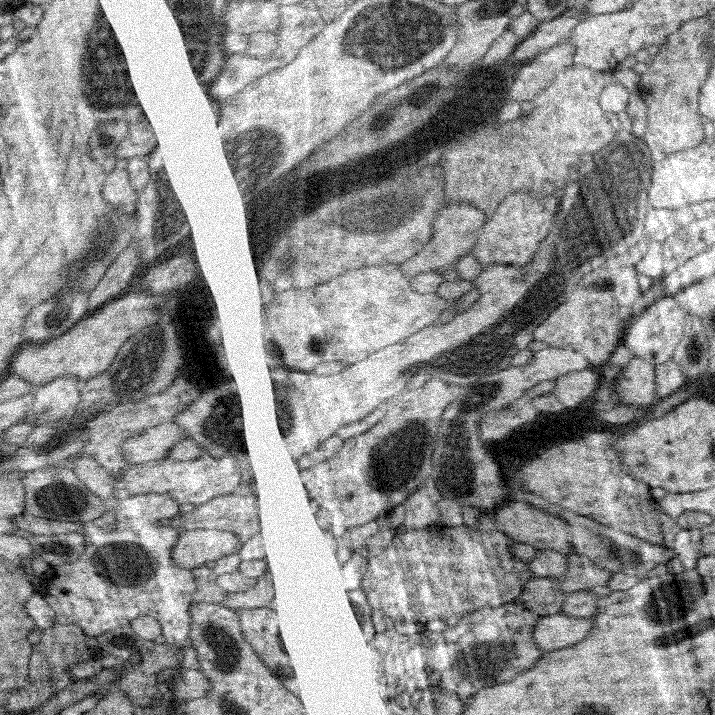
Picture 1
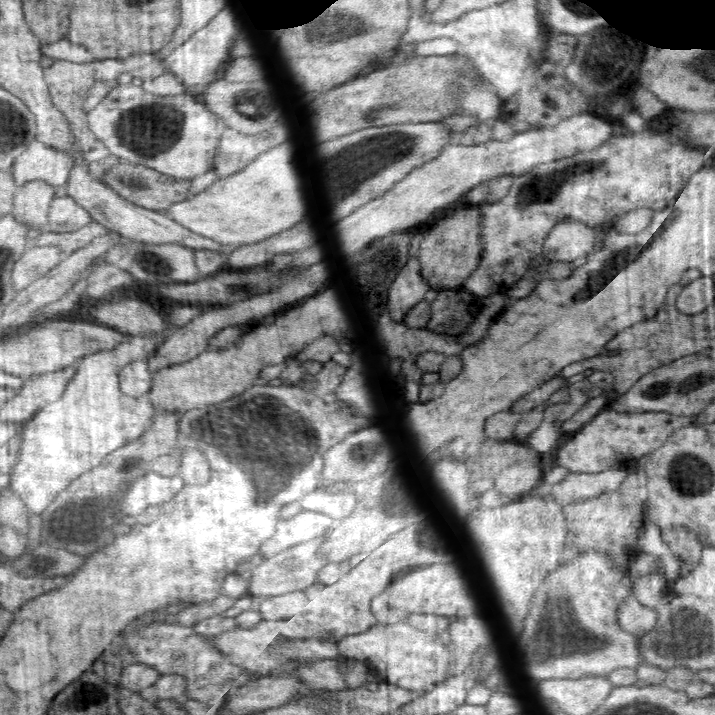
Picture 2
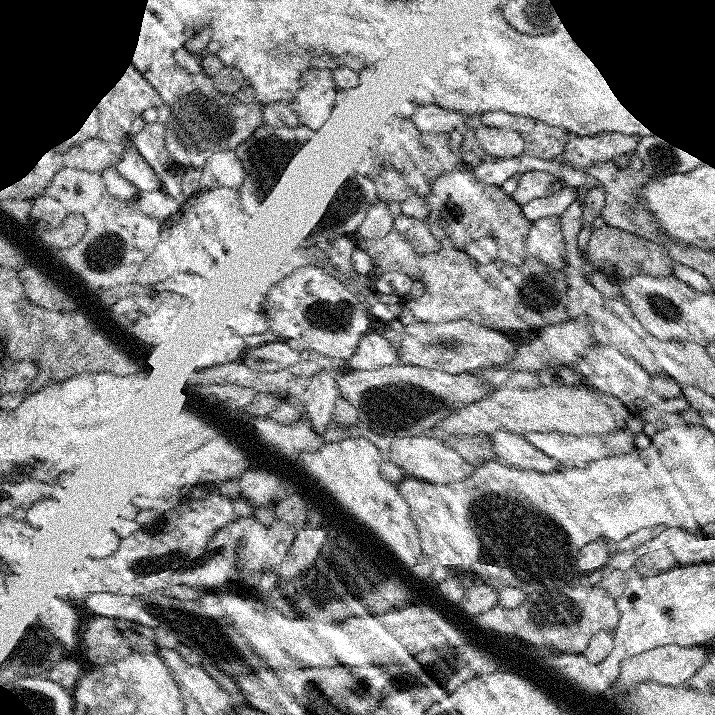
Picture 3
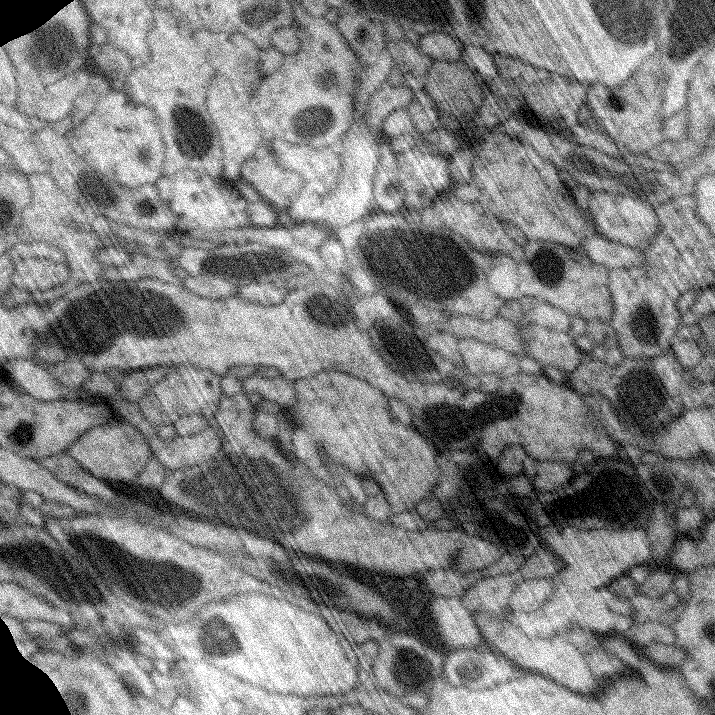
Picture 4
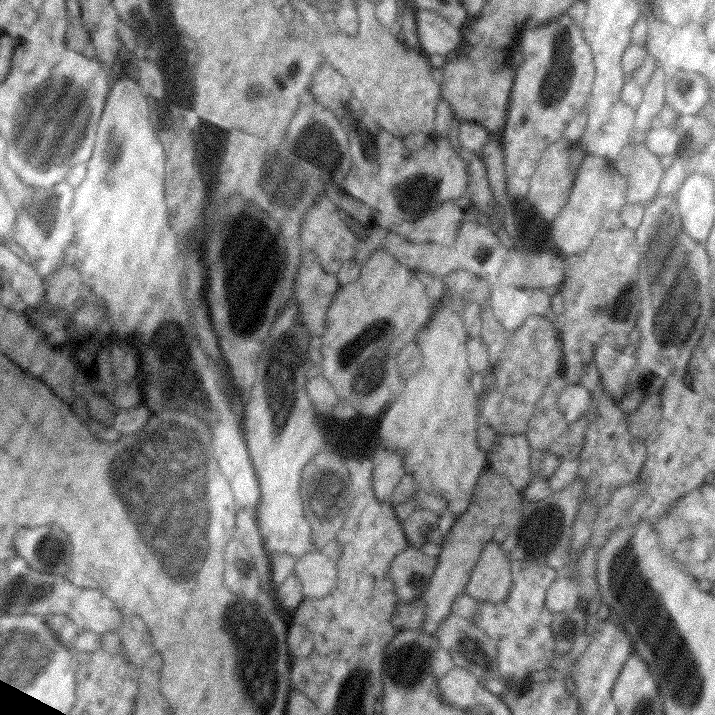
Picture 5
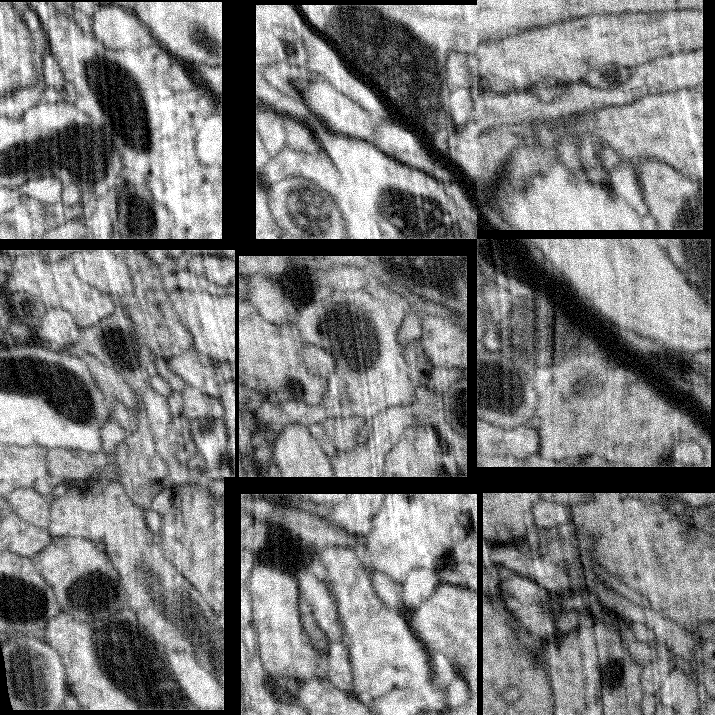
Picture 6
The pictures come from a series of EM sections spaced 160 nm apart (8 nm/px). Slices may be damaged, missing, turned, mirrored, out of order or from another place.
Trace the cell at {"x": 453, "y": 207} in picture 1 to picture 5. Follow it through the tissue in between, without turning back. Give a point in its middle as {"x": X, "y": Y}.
{"x": 324, "y": 228}

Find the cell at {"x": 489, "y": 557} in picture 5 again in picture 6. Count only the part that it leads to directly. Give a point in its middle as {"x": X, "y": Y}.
{"x": 101, "y": 271}

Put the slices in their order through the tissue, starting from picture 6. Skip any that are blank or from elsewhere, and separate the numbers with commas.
6, 5, 1, 4, 2, 3

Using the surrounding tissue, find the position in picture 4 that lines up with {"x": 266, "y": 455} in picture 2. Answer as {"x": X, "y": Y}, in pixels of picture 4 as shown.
{"x": 488, "y": 476}

